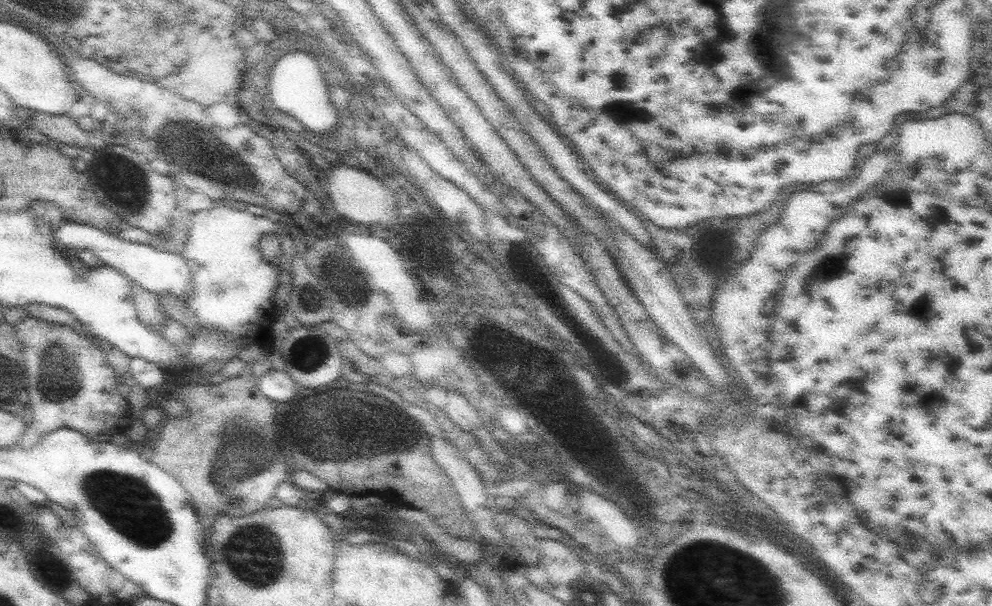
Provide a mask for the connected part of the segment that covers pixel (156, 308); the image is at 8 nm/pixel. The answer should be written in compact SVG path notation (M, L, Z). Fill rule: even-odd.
M135 282L131 284L131 288L133 288L133 304L137 310L139 322L145 324L149 330L159 332L163 336L163 326L165 326L167 314L159 302L159 296L149 290L139 288L139 284L135 284Z

